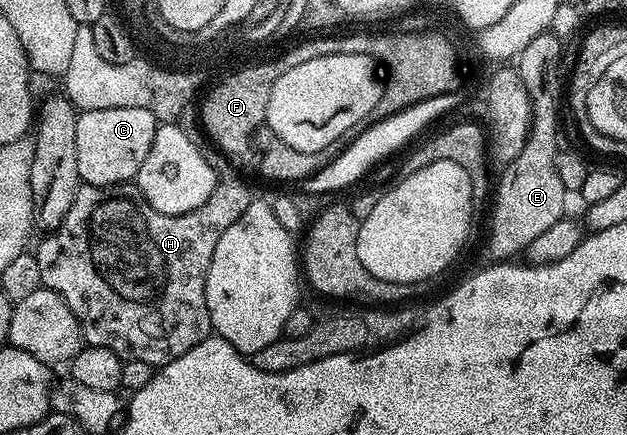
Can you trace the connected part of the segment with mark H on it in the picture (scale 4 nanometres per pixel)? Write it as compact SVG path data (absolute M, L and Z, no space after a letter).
M238 180L230 185L216 182L213 196L201 208L184 214L157 212L131 184L80 185L69 216L44 237L47 239L39 247L34 247L33 253L41 268L43 286L60 294L65 304L69 304L81 324L86 345L109 348L121 359L136 358L162 368L209 337L211 317L205 296L209 264L221 232L235 223L253 201L253 194L244 182Z

